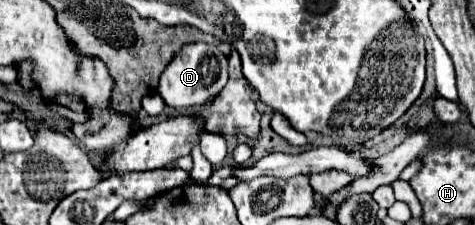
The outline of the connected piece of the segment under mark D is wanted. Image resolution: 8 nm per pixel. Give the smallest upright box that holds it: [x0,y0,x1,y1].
[157,42,227,108]

